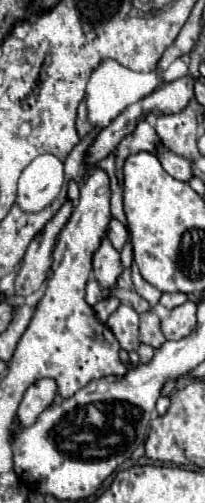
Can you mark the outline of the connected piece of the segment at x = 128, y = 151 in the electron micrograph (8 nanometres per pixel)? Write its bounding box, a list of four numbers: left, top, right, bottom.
[116,120,162,184]

